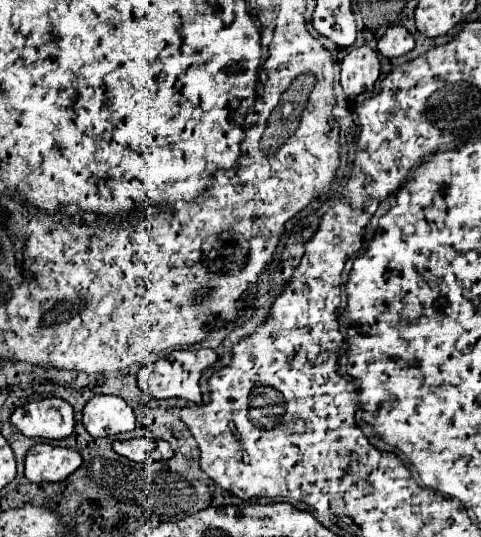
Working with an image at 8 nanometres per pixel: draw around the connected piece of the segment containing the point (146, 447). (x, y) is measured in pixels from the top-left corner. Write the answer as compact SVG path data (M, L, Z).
M135 438L135 440L125 440L125 442L119 442L115 440L113 442L113 450L129 460L135 460L135 462L145 462L149 464L151 458L149 454L157 448L157 442L153 438Z

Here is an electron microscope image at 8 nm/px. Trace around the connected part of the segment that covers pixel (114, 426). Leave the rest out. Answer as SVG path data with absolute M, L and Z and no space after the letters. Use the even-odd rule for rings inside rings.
M93 396L83 408L83 426L93 436L115 436L135 428L133 408L119 396Z

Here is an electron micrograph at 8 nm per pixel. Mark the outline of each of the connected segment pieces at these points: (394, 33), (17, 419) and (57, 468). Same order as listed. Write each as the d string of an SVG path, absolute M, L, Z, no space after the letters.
M393 26L391 30L385 30L385 34L381 36L377 50L385 56L385 58L397 58L407 54L409 50L413 50L415 40L411 36L411 32L405 26Z
M45 398L17 406L11 414L11 424L27 438L61 440L73 434L75 412L61 398Z
M35 444L25 458L25 476L31 482L61 482L81 466L81 454L71 448Z

